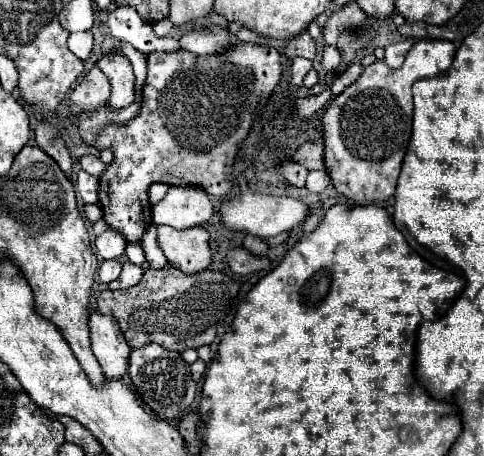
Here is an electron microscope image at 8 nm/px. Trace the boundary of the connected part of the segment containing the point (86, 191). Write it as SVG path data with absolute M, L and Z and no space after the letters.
M82 171L76 177L76 187L84 203L98 203L98 177Z

